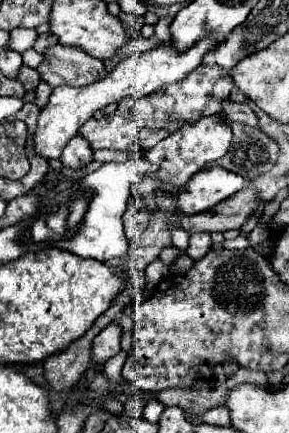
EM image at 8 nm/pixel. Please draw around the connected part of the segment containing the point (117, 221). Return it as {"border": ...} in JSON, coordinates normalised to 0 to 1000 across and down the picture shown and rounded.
{"border":[[[446,365],[439,374],[363,374],[349,388],[336,388],[329,397],[301,402],[287,411],[280,439],[308,439],[315,457],[308,457],[308,476],[301,490],[287,499],[280,522],[266,527],[266,536],[246,550],[204,550],[204,554],[156,554],[156,559],[128,559],[114,568],[121,573],[163,573],[163,568],[197,568],[211,577],[239,577],[280,596],[329,596],[329,600],[384,600],[405,591],[433,591],[446,577],[446,554],[433,550],[433,531],[426,531],[426,490],[439,480],[439,457],[460,443],[460,430],[474,420],[488,420],[502,409],[529,404],[543,397],[543,383],[522,379],[512,370],[460,370]]]}

